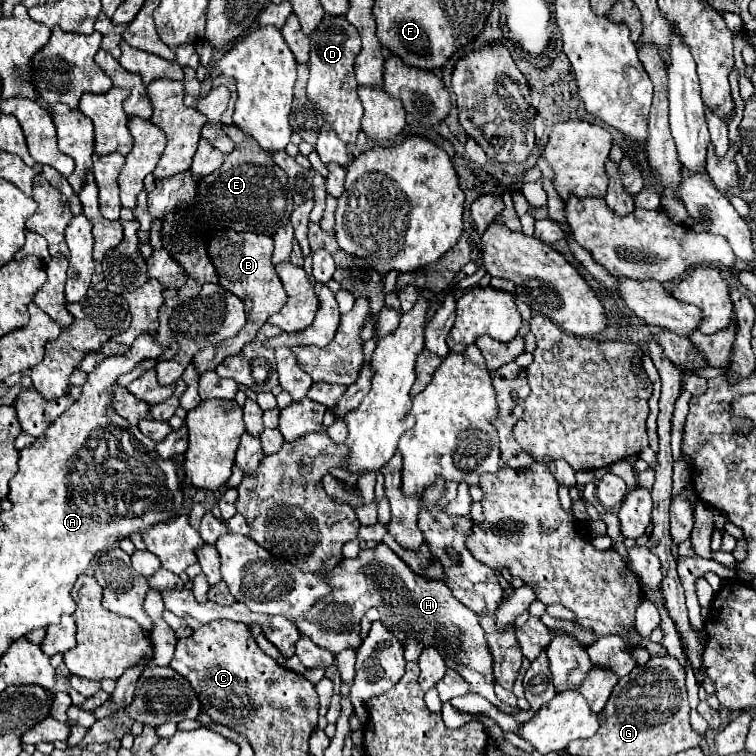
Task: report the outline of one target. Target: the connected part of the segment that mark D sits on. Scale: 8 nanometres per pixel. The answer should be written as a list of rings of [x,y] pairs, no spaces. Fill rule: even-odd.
[[[325,15],[315,33],[309,35],[311,39],[311,59],[309,59],[309,83],[307,83],[307,97],[319,105],[325,121],[335,129],[341,141],[353,145],[357,141],[357,133],[361,129],[361,115],[363,105],[359,105],[357,95],[357,81],[353,73],[353,59],[361,49],[361,39],[355,27],[345,17],[331,17]]]

